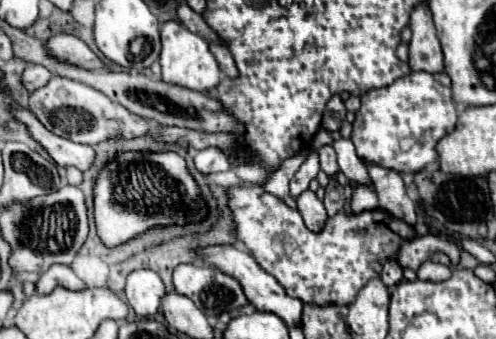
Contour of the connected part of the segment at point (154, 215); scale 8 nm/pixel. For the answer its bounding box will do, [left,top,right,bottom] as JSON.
[94,152,206,248]

